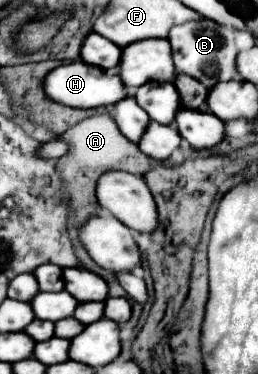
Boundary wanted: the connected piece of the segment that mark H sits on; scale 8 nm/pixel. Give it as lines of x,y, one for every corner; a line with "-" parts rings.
84,61
64,63
64,65
52,69
44,77
42,89
50,101
56,101
66,107
80,107
80,109
100,107
100,105
108,107
108,105
114,105
116,101
120,101
122,97
126,97
126,87
122,85
122,81
118,77
118,69
106,71
106,69
100,69
94,65
86,65

